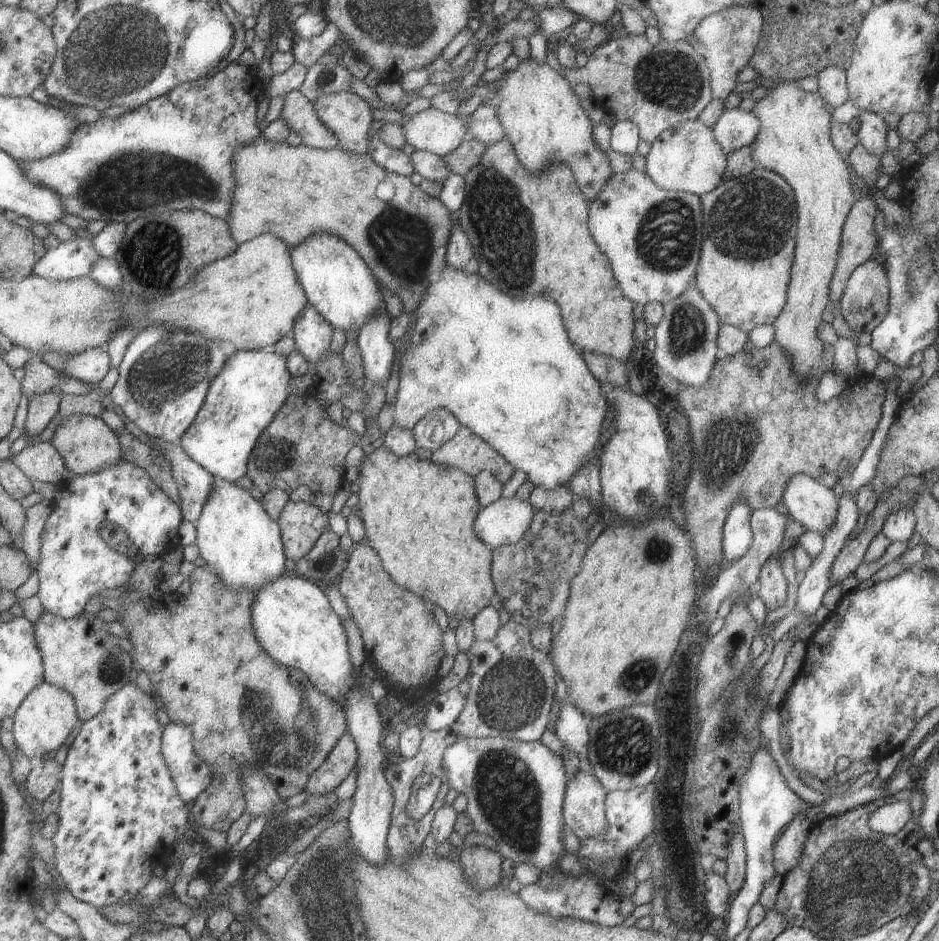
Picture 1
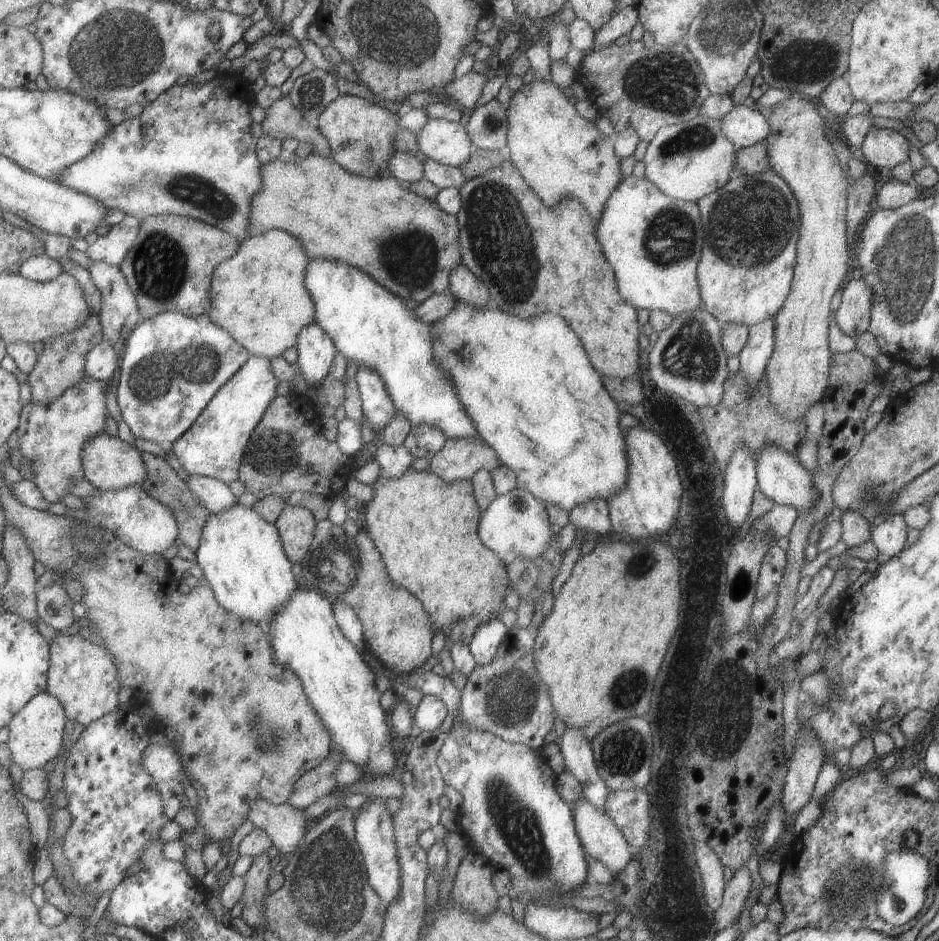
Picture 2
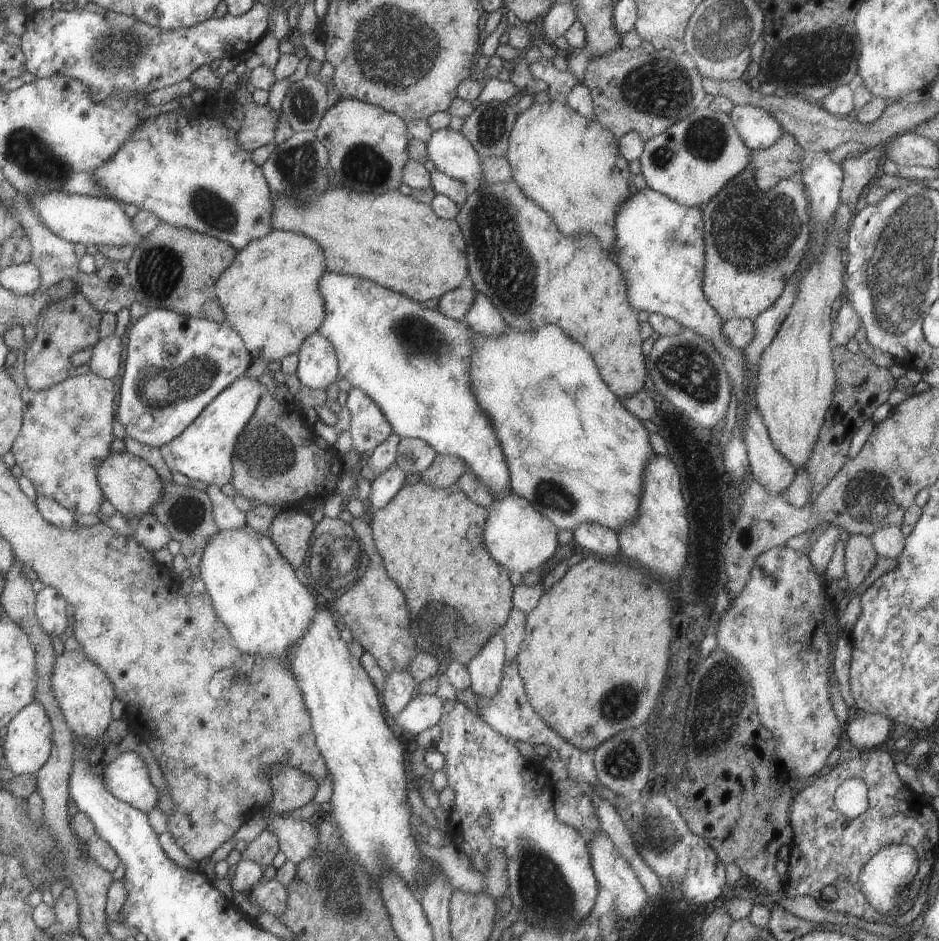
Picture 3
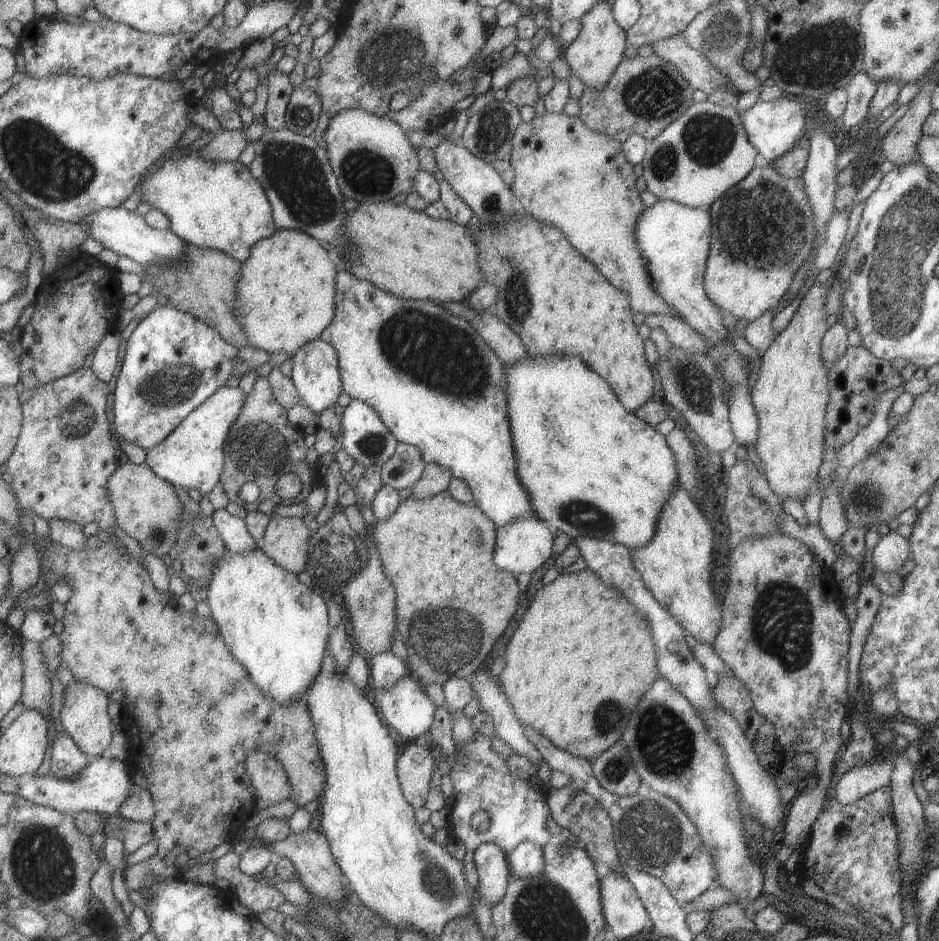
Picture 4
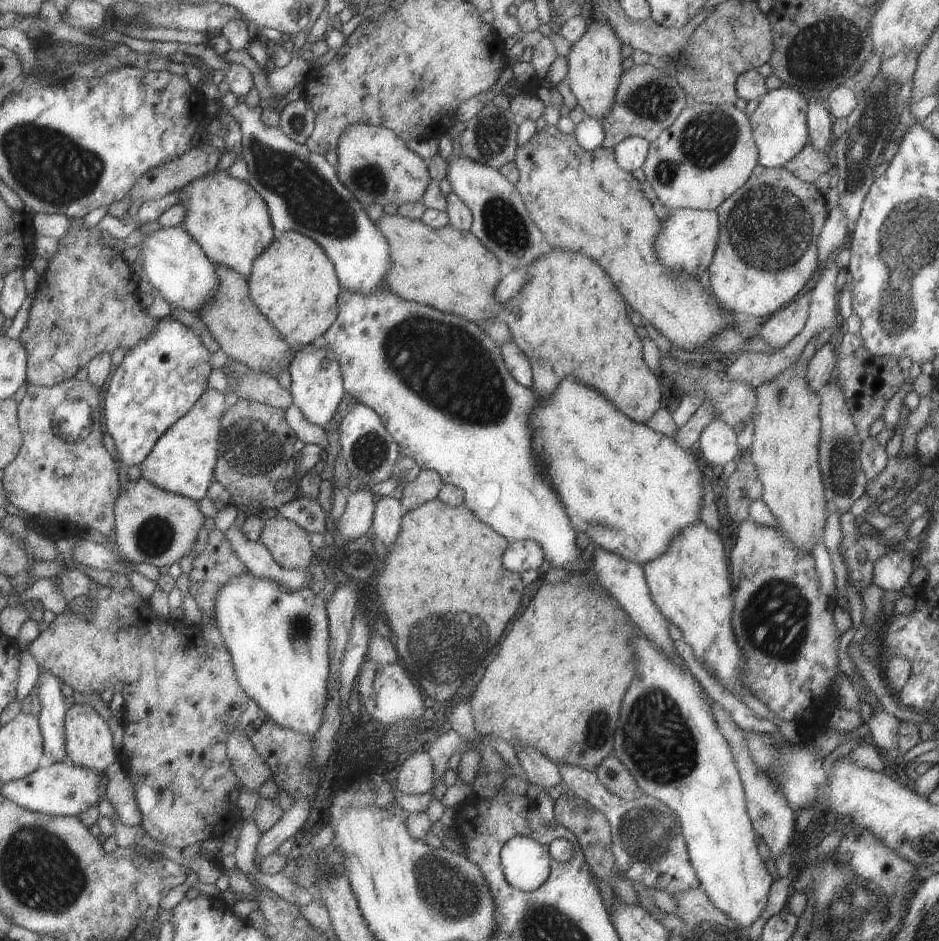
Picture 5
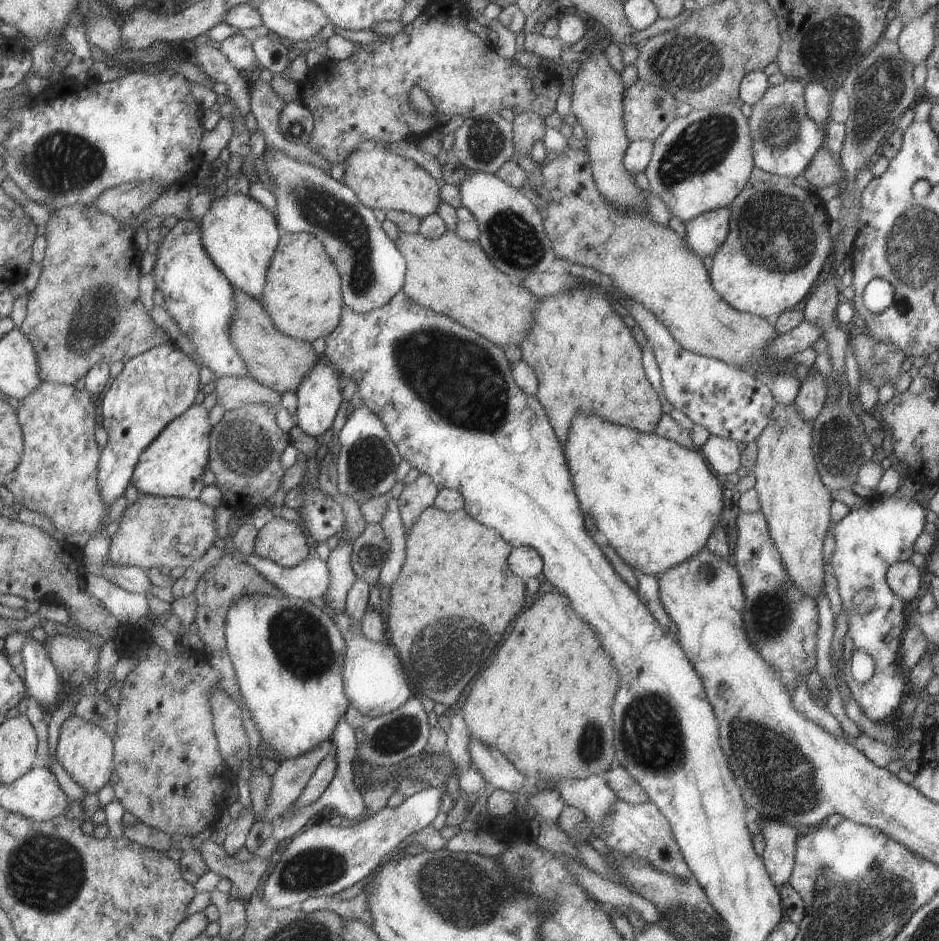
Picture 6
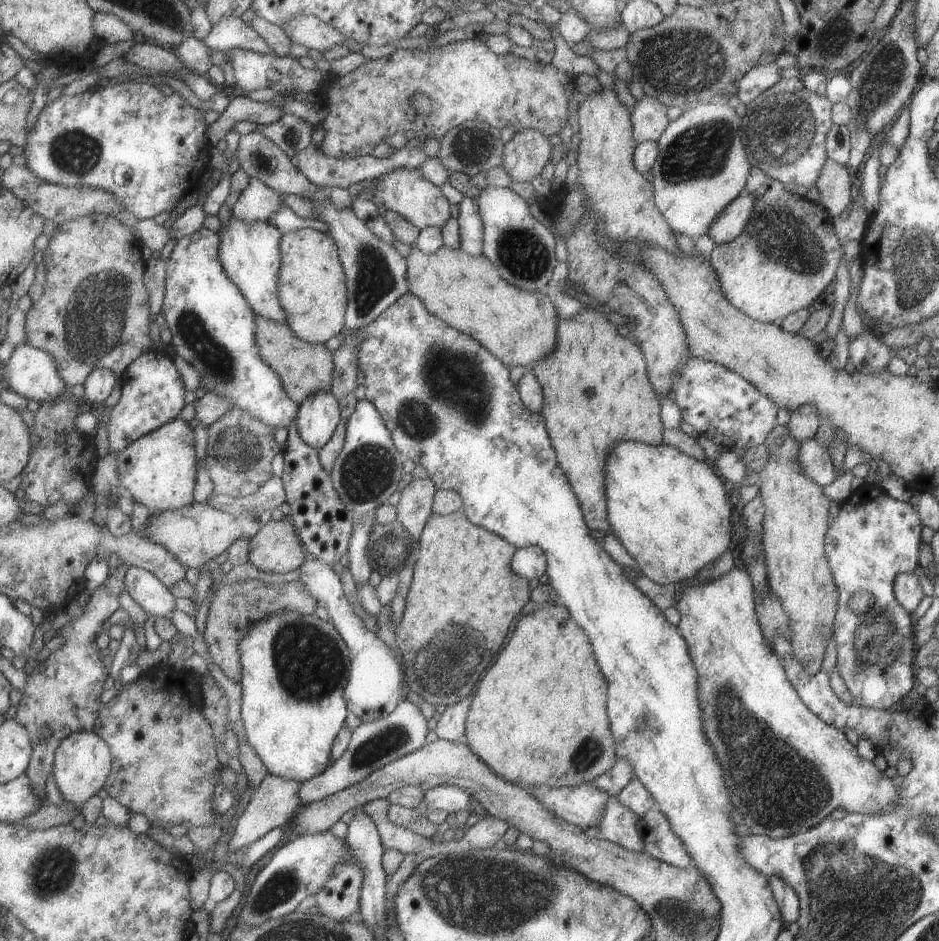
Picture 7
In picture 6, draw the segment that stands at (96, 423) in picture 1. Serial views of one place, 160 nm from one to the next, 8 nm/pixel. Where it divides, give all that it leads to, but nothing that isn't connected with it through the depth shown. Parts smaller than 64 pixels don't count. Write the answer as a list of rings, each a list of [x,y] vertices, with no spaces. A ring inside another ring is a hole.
[[[138,494],[133,504],[126,505],[118,528],[110,536],[108,558],[115,566],[133,565],[143,570],[151,567],[176,566],[187,568],[213,546],[216,536],[214,509],[198,499],[181,497],[158,497]]]

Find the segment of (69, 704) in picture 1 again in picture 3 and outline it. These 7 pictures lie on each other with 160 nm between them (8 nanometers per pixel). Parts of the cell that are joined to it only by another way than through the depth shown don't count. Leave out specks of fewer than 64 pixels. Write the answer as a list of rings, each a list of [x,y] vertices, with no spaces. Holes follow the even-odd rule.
[[[37,701],[26,704],[6,724],[6,737],[3,742],[6,767],[13,775],[35,774],[45,764],[52,747],[52,726],[43,708]]]

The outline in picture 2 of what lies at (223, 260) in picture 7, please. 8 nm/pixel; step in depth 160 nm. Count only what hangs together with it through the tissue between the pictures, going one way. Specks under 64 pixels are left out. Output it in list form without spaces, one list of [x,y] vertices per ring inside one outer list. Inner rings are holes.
[[[229,74],[205,83],[181,80],[171,85],[144,105],[139,116],[113,125],[85,156],[64,166],[56,181],[89,195],[109,212],[121,210],[139,220],[149,215],[189,217],[220,228],[239,242],[245,240],[250,200],[261,184],[258,173],[261,162],[256,155],[256,138],[249,131],[252,123],[249,109],[255,105],[255,93],[241,78],[242,75]]]

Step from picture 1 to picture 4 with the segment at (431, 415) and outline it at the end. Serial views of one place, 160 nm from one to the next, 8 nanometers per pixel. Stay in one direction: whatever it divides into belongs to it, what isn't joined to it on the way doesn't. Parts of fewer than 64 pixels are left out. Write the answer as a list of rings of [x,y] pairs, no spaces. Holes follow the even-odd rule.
[[[398,442],[393,454],[381,467],[381,482],[398,491],[411,487],[419,480],[425,465],[418,448]]]

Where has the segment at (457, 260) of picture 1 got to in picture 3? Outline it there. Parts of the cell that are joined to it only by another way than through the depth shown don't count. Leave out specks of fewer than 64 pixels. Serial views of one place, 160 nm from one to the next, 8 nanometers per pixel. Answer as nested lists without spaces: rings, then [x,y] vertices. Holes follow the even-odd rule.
[[[474,292],[471,306],[465,314],[467,327],[482,335],[500,335],[507,327],[495,305],[482,292]]]

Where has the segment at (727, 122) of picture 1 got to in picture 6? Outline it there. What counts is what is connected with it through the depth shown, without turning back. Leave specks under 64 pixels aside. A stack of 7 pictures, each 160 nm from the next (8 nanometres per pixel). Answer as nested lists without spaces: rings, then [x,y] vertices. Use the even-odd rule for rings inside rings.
[[[785,79],[781,84],[768,86],[761,100],[751,108],[752,113],[747,120],[754,166],[779,176],[795,178],[798,174],[801,175],[814,152],[823,146],[824,142],[824,128],[807,116],[804,101],[804,82],[797,79]]]

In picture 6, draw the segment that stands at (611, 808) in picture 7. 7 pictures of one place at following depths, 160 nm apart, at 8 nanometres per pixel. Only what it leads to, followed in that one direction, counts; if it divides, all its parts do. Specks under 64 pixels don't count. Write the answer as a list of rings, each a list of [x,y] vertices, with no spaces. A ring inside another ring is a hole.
[[[601,774],[584,779],[557,779],[553,790],[560,794],[565,805],[580,810],[598,830],[602,827],[603,816],[617,799]]]

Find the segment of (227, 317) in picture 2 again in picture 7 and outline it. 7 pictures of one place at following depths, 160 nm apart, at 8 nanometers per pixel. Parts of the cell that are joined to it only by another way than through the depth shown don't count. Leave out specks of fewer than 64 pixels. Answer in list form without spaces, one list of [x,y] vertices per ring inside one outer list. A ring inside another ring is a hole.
[[[304,228],[283,233],[278,245],[280,268],[276,294],[286,316],[283,323],[303,342],[323,345],[344,329],[346,280],[335,243],[321,231]]]

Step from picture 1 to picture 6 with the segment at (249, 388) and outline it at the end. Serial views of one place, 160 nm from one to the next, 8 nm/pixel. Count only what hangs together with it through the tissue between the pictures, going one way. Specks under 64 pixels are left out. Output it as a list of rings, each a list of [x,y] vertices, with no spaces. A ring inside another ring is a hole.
[[[203,403],[192,404],[176,416],[151,444],[139,455],[130,483],[143,494],[158,497],[196,499],[203,488],[203,470],[208,466],[209,424],[208,412]]]

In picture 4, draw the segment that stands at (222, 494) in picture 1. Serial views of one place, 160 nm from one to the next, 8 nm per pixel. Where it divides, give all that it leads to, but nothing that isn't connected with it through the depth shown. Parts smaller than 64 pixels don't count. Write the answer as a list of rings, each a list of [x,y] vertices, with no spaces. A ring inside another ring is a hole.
[[[260,547],[232,553],[227,551],[214,566],[213,574],[206,586],[206,603],[210,618],[215,621],[219,634],[229,652],[245,667],[253,684],[279,704],[303,697],[306,688],[318,675],[322,656],[330,629],[327,624],[325,594],[303,585],[295,573],[281,568]]]

